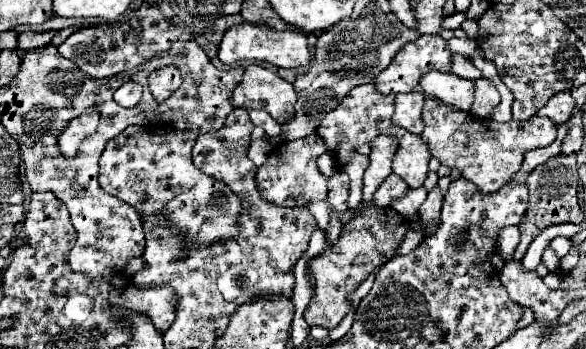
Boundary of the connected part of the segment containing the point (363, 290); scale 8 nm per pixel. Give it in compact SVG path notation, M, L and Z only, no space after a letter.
M375 267L375 271L373 271L373 273L367 277L367 281L365 281L365 283L363 283L363 285L361 285L357 291L355 291L355 295L351 297L353 307L357 307L357 303L359 303L359 301L361 301L361 299L363 299L363 297L369 293L369 289L371 289L371 285L373 285L373 281L375 281L375 277L377 277L379 269L381 269L381 267Z

